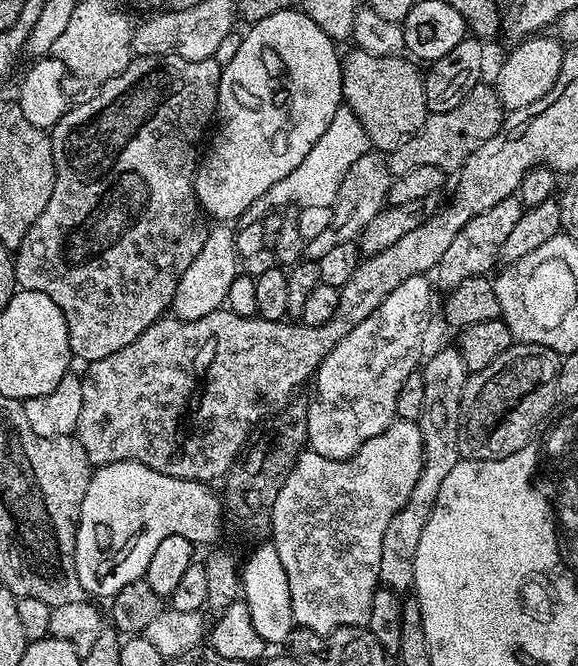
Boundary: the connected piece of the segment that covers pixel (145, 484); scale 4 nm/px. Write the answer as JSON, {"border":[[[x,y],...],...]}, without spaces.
{"border":[[[137,460],[99,465],[92,473],[90,486],[86,486],[86,498],[82,498],[74,546],[78,582],[85,594],[111,598],[122,590],[122,586],[130,586],[130,582],[141,579],[146,566],[150,566],[154,550],[162,543],[162,538],[170,534],[182,534],[182,538],[190,538],[196,546],[210,543],[220,532],[222,500],[208,488],[211,487],[205,481],[174,478],[170,474],[150,470],[150,466]]]}

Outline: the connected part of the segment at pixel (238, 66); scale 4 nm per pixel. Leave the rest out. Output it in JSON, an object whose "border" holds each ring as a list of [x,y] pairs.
{"border":[[[287,8],[278,14],[270,14],[270,18],[262,18],[262,22],[251,25],[247,31],[248,33],[245,31],[240,37],[238,54],[234,54],[234,58],[230,58],[230,62],[223,65],[220,74],[218,102],[216,103],[215,119],[218,121],[215,125],[215,128],[217,127],[216,137],[213,138],[212,145],[208,148],[208,153],[206,153],[206,148],[202,159],[197,163],[196,176],[194,177],[196,200],[201,208],[204,209],[205,213],[216,222],[239,221],[241,219],[239,216],[242,215],[243,212],[250,211],[252,207],[256,208],[261,198],[263,198],[263,195],[266,194],[276,182],[281,181],[282,178],[286,178],[286,176],[306,158],[311,147],[318,142],[318,138],[322,137],[326,128],[330,126],[335,111],[340,108],[344,99],[344,87],[342,86],[342,56],[341,53],[336,53],[336,48],[338,48],[337,41],[331,40],[326,34],[326,30],[322,30],[322,26],[318,26],[318,22],[314,22],[314,18],[310,18],[303,10]]]}

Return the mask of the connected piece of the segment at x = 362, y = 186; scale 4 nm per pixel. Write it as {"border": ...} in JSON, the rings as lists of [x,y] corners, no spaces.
{"border":[[[367,152],[358,158],[350,166],[340,188],[338,188],[329,225],[325,227],[323,233],[305,241],[305,259],[320,260],[323,255],[331,251],[331,248],[337,247],[339,243],[356,240],[370,219],[374,218],[374,215],[385,207],[393,179],[387,159],[381,153]]]}

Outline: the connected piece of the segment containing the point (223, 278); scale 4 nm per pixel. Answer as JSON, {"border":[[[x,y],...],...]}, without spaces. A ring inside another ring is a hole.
{"border":[[[228,224],[213,225],[197,257],[190,262],[189,269],[179,279],[170,309],[173,317],[184,321],[198,321],[199,318],[219,311],[227,303],[230,285],[239,274],[240,257],[236,252],[233,227]]]}

